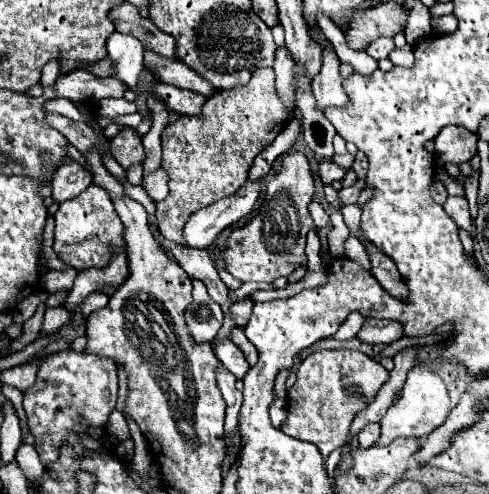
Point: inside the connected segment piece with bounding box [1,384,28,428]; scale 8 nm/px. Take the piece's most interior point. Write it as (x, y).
(15, 396)

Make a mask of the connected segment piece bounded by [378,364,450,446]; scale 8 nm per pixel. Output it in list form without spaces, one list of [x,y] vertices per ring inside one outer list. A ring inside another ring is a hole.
[[[416,364],[408,372],[406,386],[402,388],[402,398],[394,406],[390,406],[386,416],[382,418],[382,436],[378,440],[378,446],[386,446],[396,438],[426,436],[432,430],[436,430],[440,424],[444,424],[448,412],[450,412],[450,398],[448,398],[446,384],[428,366]]]

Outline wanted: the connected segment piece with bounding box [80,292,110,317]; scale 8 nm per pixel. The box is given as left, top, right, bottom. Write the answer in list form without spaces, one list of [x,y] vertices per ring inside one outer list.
[[[94,293],[86,297],[80,308],[82,313],[88,317],[92,312],[104,308],[108,304],[110,296],[105,293]]]

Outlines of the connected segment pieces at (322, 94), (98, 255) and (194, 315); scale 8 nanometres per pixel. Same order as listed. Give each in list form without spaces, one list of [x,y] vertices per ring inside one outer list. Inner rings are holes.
[[[324,50],[322,70],[312,80],[312,94],[316,98],[316,110],[320,112],[324,112],[324,108],[348,104],[348,94],[342,88],[342,76],[338,72],[338,66],[338,56],[334,52]]]
[[[90,184],[84,192],[76,198],[66,200],[60,204],[58,212],[54,214],[54,252],[56,256],[72,266],[72,268],[92,268],[92,266],[106,266],[112,254],[110,244],[118,250],[124,246],[124,224],[118,212],[112,208],[112,200],[104,188]]]
[[[214,300],[192,302],[186,310],[186,324],[196,342],[212,342],[222,324],[222,310]]]

